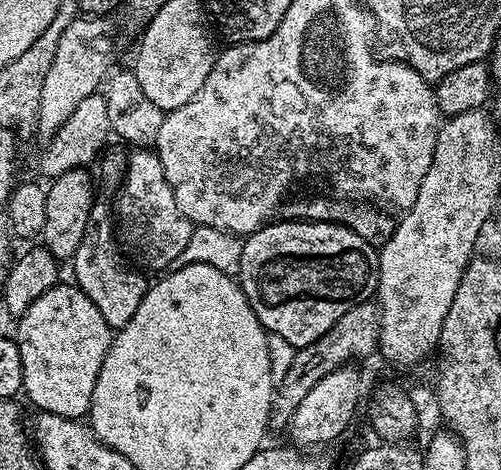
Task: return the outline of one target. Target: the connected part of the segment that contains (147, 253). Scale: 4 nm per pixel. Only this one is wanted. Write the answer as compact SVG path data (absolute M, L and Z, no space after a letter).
M142 147L129 154L126 176L122 178L122 184L117 190L116 196L118 196L116 237L118 233L119 241L117 244L143 270L169 270L175 264L177 256L187 246L195 226L176 204L176 195L172 195L172 187L164 175L164 167L160 163L157 152Z

